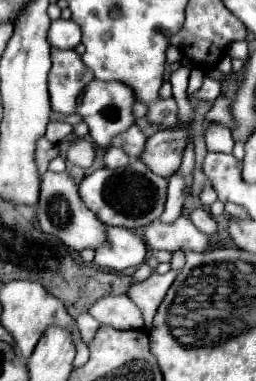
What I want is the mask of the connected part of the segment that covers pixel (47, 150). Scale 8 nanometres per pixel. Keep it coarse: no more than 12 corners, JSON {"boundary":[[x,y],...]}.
{"boundary":[[39,138],[35,160],[43,176],[49,162],[59,156],[59,146]]}

